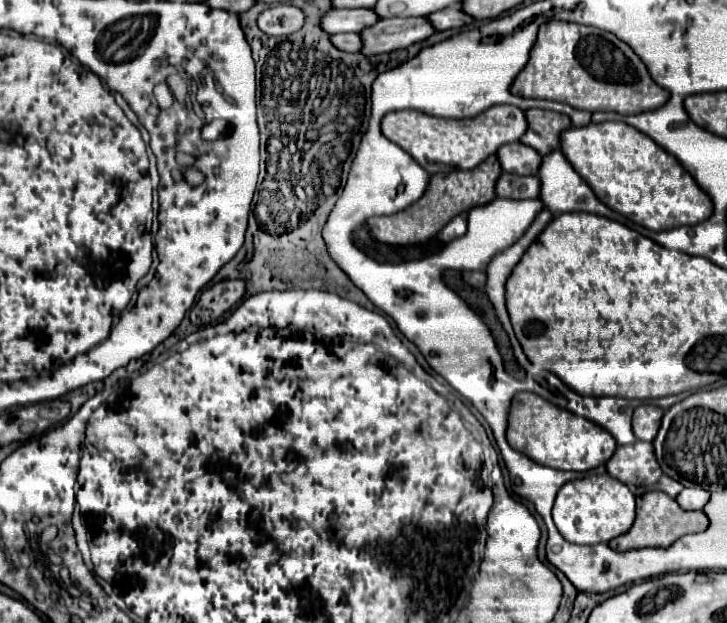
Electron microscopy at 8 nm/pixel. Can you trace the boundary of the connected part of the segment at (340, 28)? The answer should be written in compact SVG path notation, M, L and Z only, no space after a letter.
M333 9L325 15L321 27L335 33L361 33L363 29L375 25L381 17L373 9Z

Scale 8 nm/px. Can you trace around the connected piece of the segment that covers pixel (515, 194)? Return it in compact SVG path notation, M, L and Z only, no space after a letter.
M503 173L497 181L497 197L505 199L537 199L541 193L539 177L521 177L515 173Z

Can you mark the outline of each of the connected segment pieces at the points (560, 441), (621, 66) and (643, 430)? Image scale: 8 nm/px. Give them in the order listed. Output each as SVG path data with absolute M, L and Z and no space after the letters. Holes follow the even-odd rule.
M527 391L513 397L509 409L507 441L513 449L527 455L535 463L563 471L591 471L599 465L605 465L617 449L617 441L613 439L613 435L597 423L573 415L571 411L561 409L547 399Z
M549 21L539 27L529 63L513 81L511 93L525 99L551 99L591 113L615 111L621 115L653 111L669 101L669 91L653 81L645 63L627 43L597 27L565 21ZM589 39L591 53L585 51Z
M639 405L633 413L633 433L637 435L637 439L641 441L653 441L659 425L661 425L661 417L663 417L663 409L655 407L655 405Z

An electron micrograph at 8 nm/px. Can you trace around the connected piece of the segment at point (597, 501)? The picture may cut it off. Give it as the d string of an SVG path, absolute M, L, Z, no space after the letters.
M589 475L565 483L553 505L553 521L559 533L577 545L609 543L611 539L627 533L635 521L635 495L625 483L609 475Z

